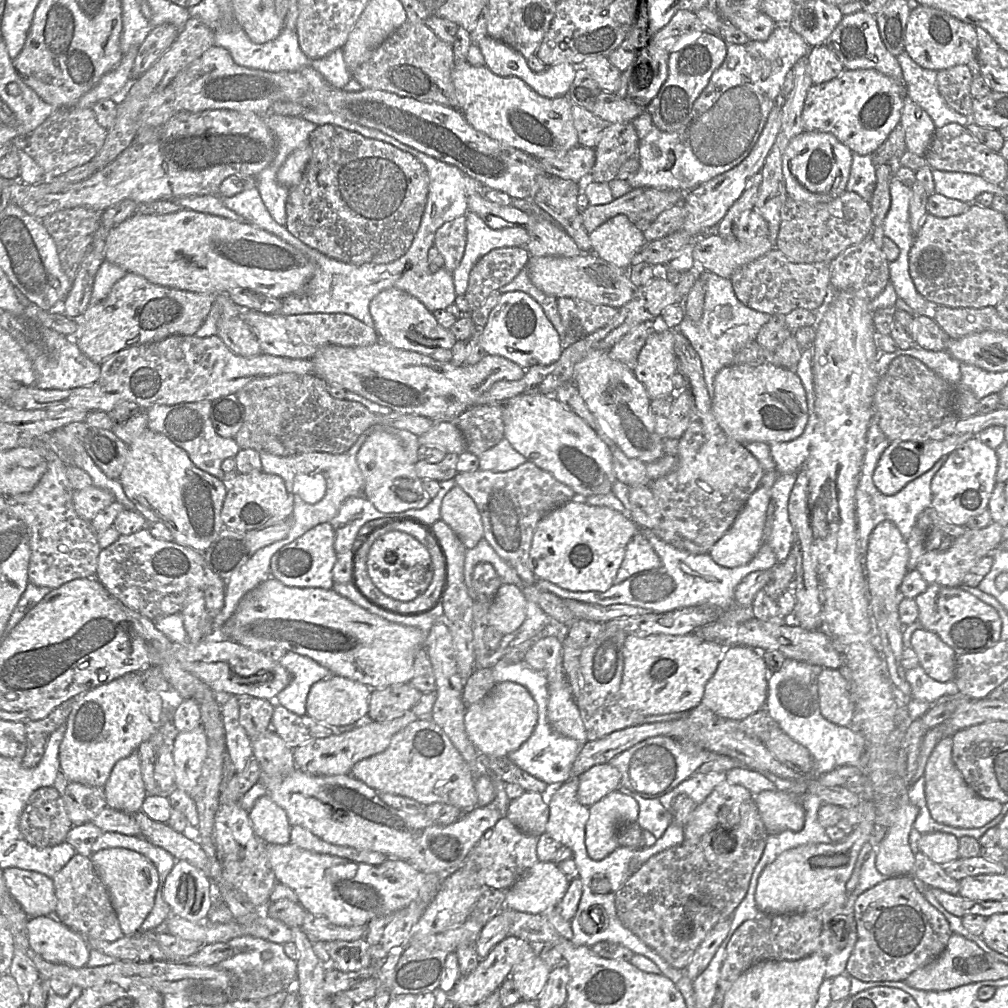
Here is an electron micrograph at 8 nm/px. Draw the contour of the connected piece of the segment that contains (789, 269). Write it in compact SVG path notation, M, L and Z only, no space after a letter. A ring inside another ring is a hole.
M772 248L738 268L730 280L739 301L758 312L786 315L796 308L817 312L830 293L830 262L794 263Z

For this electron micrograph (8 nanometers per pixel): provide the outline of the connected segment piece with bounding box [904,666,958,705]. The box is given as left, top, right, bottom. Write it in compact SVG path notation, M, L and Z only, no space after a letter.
M920 666L906 670L904 676L911 687L911 700L919 700L932 705L941 697L958 693L954 681L937 682L928 677Z

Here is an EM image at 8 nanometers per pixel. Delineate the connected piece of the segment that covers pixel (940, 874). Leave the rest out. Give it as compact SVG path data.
M921 852L915 855L913 877L918 883L928 888L936 888L952 895L958 895L959 881L948 876L943 866L934 863Z

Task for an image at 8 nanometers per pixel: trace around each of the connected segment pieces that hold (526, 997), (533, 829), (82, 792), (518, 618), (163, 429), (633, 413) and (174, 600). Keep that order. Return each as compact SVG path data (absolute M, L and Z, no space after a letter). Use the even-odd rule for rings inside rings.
M537 953L514 966L508 979L513 982L522 1001L535 1003L547 983L550 971Z
M524 792L519 798L511 800L506 817L522 832L539 837L545 833L549 819L549 806L545 794Z
M69 782L62 800L73 826L91 822L107 807L104 788L76 782Z
M503 584L490 603L488 624L503 635L520 627L526 618L527 600L513 584Z
M200 401L152 406L145 410L147 428L165 435L175 445L183 449L199 469L223 480L222 462L227 458L234 458L240 448L233 438L221 437L214 430L210 420L211 402Z
M592 351L574 367L573 381L589 410L596 416L605 433L629 458L649 464L664 455L664 440L655 431L650 413L650 398L625 364L614 360L608 351Z
M146 527L129 535L119 535L114 543L101 549L95 577L112 597L150 620L180 612L192 590L203 591L209 586L225 589L226 583L208 567L203 553L174 541L154 538Z

